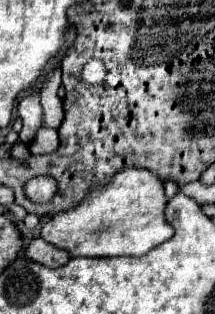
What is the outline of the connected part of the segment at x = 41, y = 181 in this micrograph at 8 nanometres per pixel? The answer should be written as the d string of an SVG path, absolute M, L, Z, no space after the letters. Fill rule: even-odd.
M48 175L32 177L24 185L24 193L26 193L26 197L32 203L48 203L48 201L52 201L52 197L56 195L56 191L58 191L56 179L54 177L48 177Z

